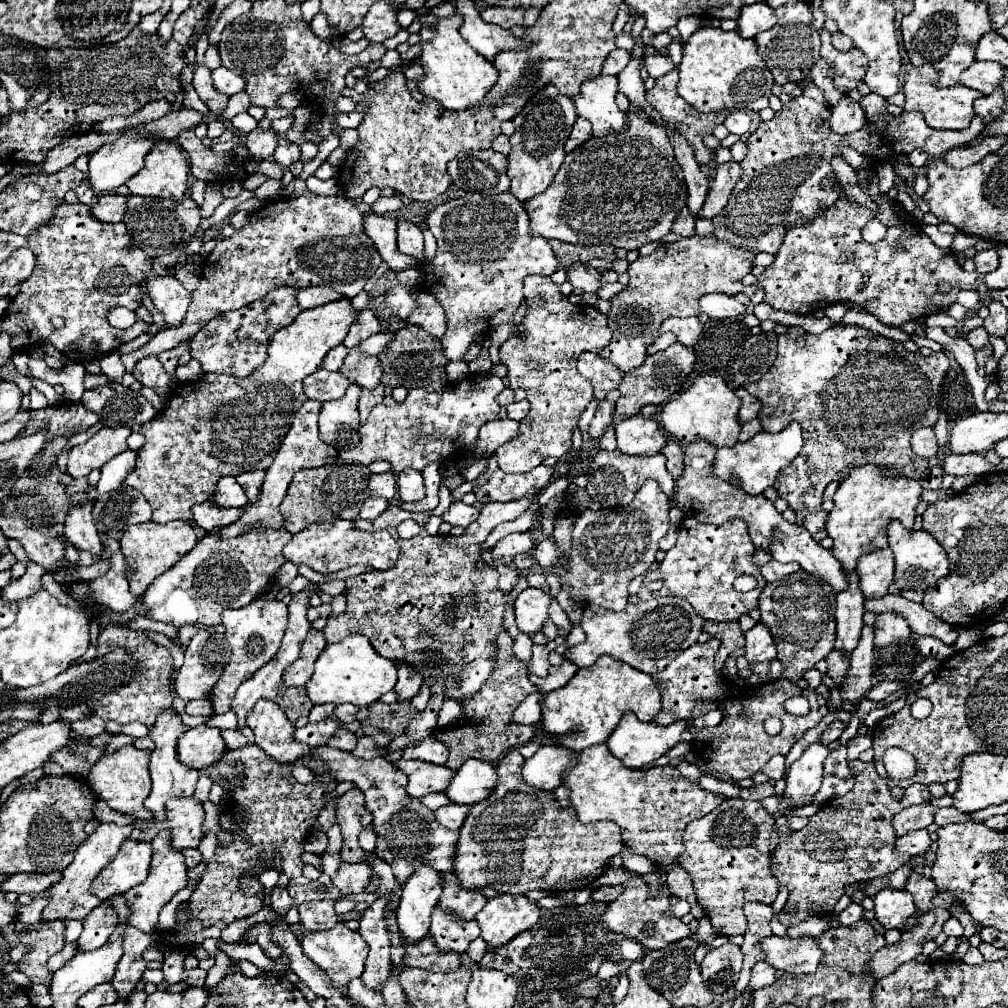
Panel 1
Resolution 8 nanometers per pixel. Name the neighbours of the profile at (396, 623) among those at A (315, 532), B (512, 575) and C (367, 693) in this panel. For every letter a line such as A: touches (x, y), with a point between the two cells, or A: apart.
A: touches (391, 536)
B: touches (498, 580)
C: touches (369, 642)

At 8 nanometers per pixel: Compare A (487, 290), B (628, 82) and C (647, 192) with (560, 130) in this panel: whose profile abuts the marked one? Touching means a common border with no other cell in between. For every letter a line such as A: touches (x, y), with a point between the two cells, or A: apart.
A: touches (515, 197)
B: apart
C: touches (549, 185)

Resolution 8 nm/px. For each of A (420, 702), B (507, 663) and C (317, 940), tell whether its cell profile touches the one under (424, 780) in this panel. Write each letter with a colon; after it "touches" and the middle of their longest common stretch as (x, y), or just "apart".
A: apart
B: touches (450, 768)
C: apart

